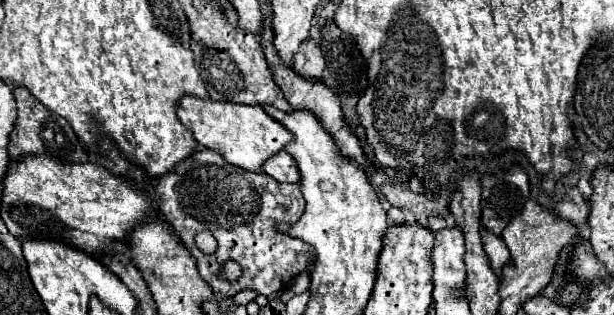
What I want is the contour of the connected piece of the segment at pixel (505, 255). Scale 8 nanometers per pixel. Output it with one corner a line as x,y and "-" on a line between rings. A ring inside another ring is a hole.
482,229
482,239
484,239
484,243
486,243
486,253
490,255
490,263
492,263
492,267
494,267
494,273
500,275
502,265
508,263
508,259
510,259
508,249
506,249
506,245
502,243
500,237
496,237
496,235
492,235
492,233
488,233
488,231
484,231
484,229

